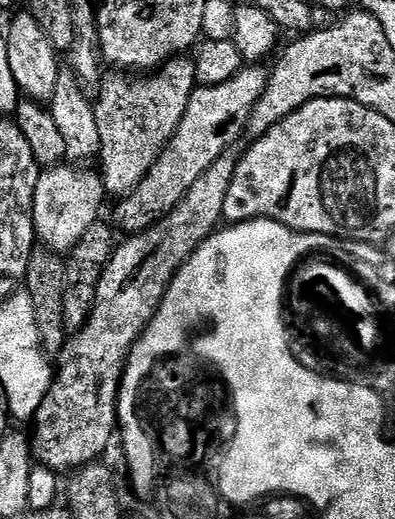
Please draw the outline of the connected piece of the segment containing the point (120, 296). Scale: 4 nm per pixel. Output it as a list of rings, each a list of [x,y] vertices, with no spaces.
[[[230,151],[223,154],[219,159],[215,159],[215,163],[211,163],[211,167],[207,167],[207,171],[203,171],[203,175],[199,175],[199,179],[195,179],[195,187],[191,187],[191,191],[187,191],[187,195],[179,202],[167,216],[162,217],[160,221],[155,222],[150,229],[145,229],[141,233],[135,233],[124,238],[125,242],[118,244],[113,251],[113,258],[107,263],[107,267],[103,271],[103,275],[99,279],[99,287],[95,291],[95,303],[90,311],[87,320],[80,326],[77,333],[68,338],[65,346],[61,349],[59,356],[55,361],[55,380],[49,384],[47,395],[43,399],[43,403],[39,403],[39,411],[34,415],[31,428],[33,428],[33,437],[31,433],[31,452],[35,458],[37,465],[45,465],[49,469],[53,469],[59,475],[68,474],[70,471],[84,469],[87,465],[92,465],[105,453],[105,448],[113,441],[113,432],[117,429],[117,396],[121,393],[121,377],[126,376],[125,364],[129,358],[129,352],[133,350],[136,341],[145,334],[153,317],[157,316],[157,308],[163,303],[167,287],[173,282],[173,276],[181,270],[183,263],[197,248],[203,244],[213,233],[217,232],[223,221],[223,202],[227,199],[227,190],[231,187],[231,179],[235,175],[235,167],[237,166],[239,157],[236,152]]]

